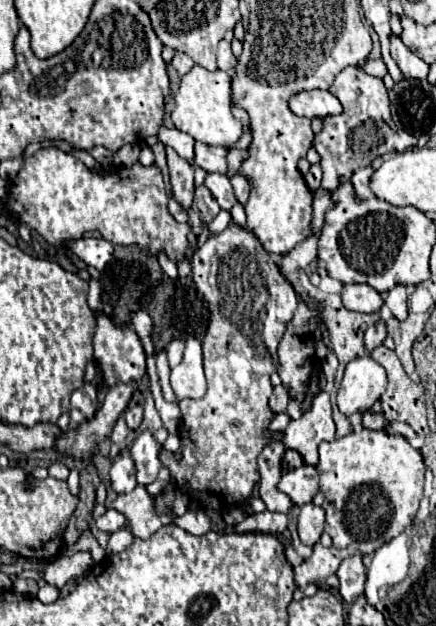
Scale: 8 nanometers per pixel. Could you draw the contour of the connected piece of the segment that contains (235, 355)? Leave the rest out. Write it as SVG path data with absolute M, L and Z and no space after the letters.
M233 221L223 233L209 237L201 247L197 247L197 251L191 257L191 269L193 269L193 281L197 289L205 295L211 309L209 329L203 339L203 365L209 389L207 395L199 401L189 399L179 401L183 415L183 429L181 429L183 459L177 463L167 451L161 451L161 461L163 465L169 467L175 485L183 489L191 499L195 499L205 509L223 511L229 507L237 507L239 501L251 495L255 483L259 481L257 473L259 451L269 441L273 441L273 437L281 439L281 433L265 435L265 427L273 419L273 413L269 413L267 405L273 393L269 377L275 371L273 349L277 347L277 337L281 337L285 325L291 321L297 309L297 295L293 287L287 283L287 279L279 273L279 267L275 265L271 255L263 249L253 231Z

